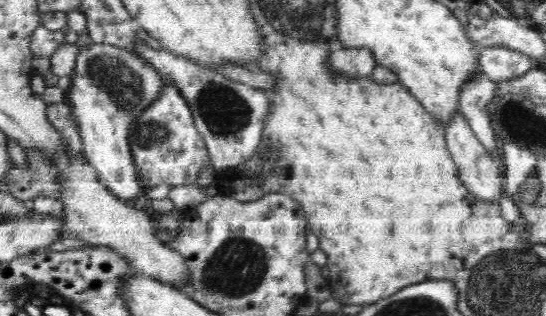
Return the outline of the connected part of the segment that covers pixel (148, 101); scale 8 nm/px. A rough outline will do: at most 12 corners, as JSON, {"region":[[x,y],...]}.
{"region":[[91,44],[69,107],[85,158],[141,200],[132,128],[163,91],[144,57]]}

